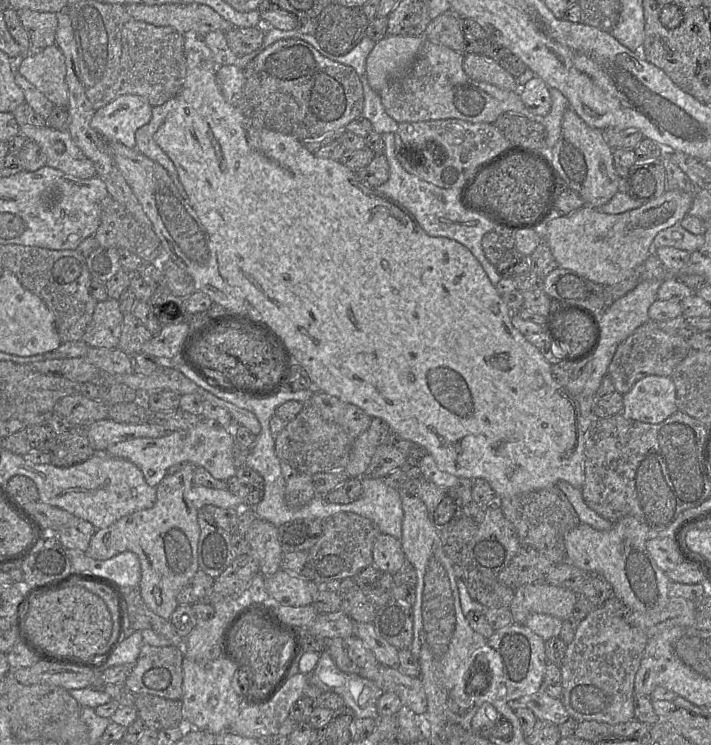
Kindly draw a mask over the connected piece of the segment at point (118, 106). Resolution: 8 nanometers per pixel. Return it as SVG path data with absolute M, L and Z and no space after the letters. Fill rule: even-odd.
M125 94L95 110L91 127L106 141L116 141L135 148L135 133L149 123L152 106L144 97Z

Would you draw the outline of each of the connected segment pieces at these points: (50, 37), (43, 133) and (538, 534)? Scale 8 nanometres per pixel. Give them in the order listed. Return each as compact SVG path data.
M29 9L18 11L19 19L29 36L30 49L41 50L55 44L58 24L56 14Z
M20 125L19 133L40 146L47 156L46 165L80 179L97 175L93 162L73 142L68 131Z
M556 485L500 498L498 505L514 526L521 546L531 546L539 550L555 565L566 560L565 537L580 521L566 495Z

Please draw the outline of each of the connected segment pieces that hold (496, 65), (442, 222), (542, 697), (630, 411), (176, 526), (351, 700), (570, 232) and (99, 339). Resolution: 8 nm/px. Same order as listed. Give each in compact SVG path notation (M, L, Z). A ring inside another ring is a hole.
M465 54L463 68L469 78L495 85L499 88L519 91L516 78L508 73L499 62L482 54Z
M384 133L382 136L385 144L384 155L389 164L390 175L385 183L371 188L379 195L408 210L429 236L447 237L468 248L481 264L490 282L494 286L497 285L502 277L496 270L496 266L485 257L481 241L486 233L494 231L498 225L478 208L473 206L472 209L465 203L465 189L441 188L408 173L396 158L395 134Z
M541 690L510 701L509 705L513 711L520 707L528 708L538 720L547 720L556 725L570 718L562 700L552 698Z
M647 376L623 395L622 414L633 421L659 424L678 411L670 376Z
M193 464L172 475L166 475L156 486L156 502L148 509L124 516L107 528L96 529L85 554L97 560L131 551L140 561L139 592L146 605L158 616L169 620L178 606L177 594L199 569L198 541L200 527L198 509L190 499Z
M326 650L320 652L316 667L304 674L308 683L323 692L340 695L355 718L378 720L377 701L384 691L372 680L341 671Z
M667 190L637 209L621 214L606 214L584 206L563 216L553 216L538 231L548 242L558 267L571 270L602 286L615 285L628 278L651 254L656 235L688 214L693 196Z
M116 299L97 302L92 319L81 338L90 347L118 347L123 323L123 313Z

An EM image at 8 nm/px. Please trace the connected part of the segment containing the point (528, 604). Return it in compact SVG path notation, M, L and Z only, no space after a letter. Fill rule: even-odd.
M544 580L518 587L509 606L512 620L524 625L532 613L547 614L565 620L572 615L576 592L551 585Z

